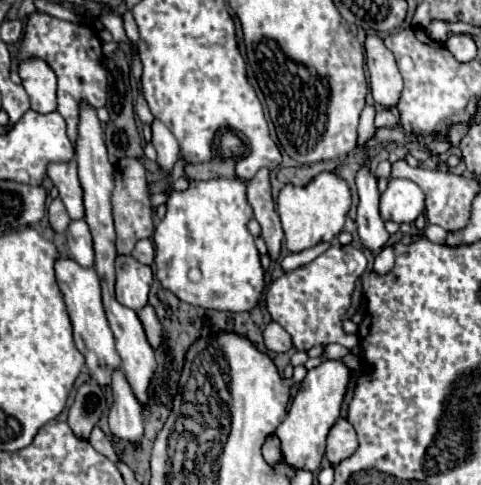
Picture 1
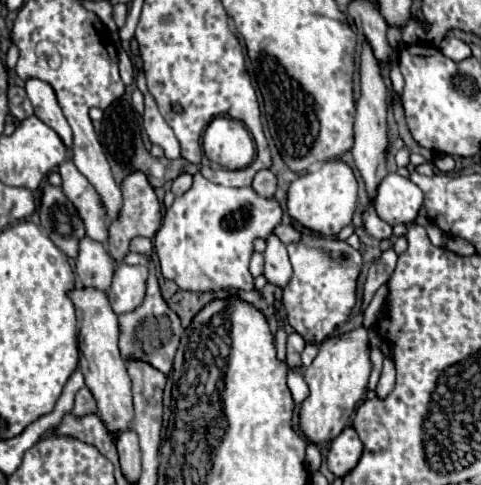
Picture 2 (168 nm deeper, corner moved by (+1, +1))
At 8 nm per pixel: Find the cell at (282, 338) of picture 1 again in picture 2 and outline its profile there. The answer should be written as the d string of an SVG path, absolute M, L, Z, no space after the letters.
M297 332L289 334L289 338L287 338L287 366L289 366L289 370L295 370L301 366L301 352L303 352L305 344L307 342Z

